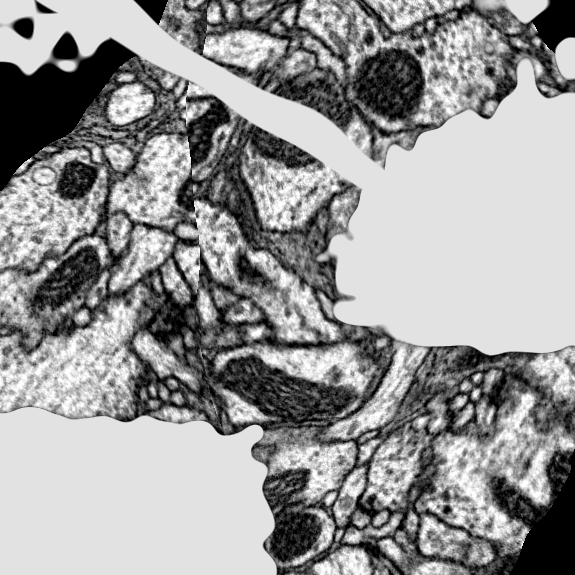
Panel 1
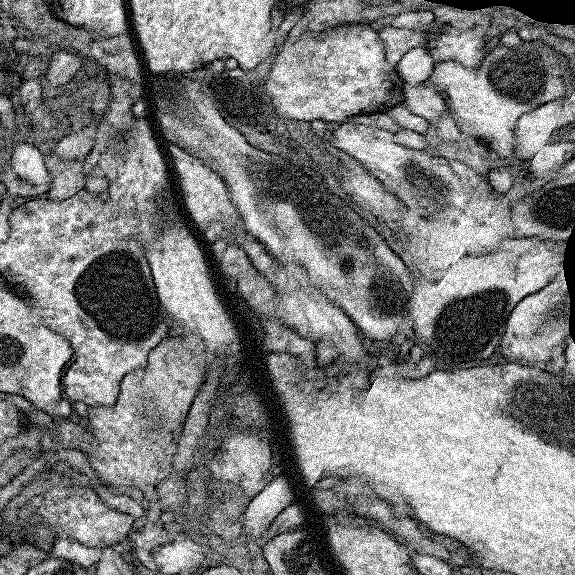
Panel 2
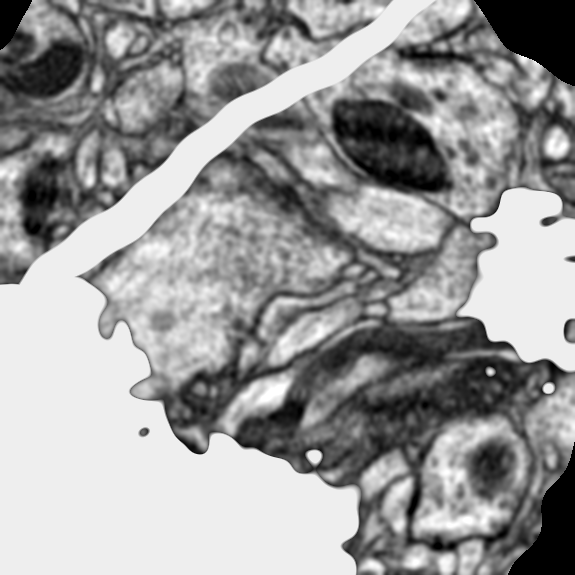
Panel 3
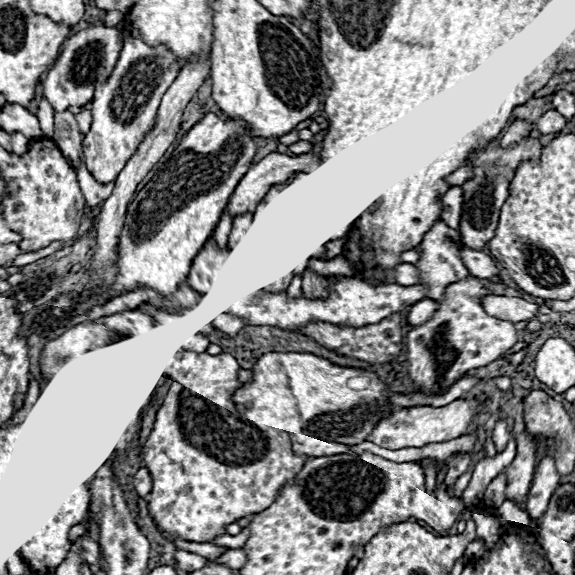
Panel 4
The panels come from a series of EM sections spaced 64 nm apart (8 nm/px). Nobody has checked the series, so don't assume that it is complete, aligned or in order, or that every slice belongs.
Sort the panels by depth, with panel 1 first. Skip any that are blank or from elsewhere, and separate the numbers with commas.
1, 4, 2, 3

